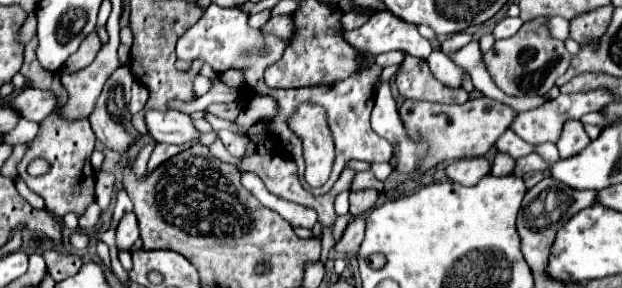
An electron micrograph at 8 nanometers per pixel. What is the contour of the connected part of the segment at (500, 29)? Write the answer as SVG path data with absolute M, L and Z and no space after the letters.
M503 18L503 20L495 26L493 34L495 34L497 40L499 40L499 38L509 38L509 36L517 34L517 30L521 28L521 24L523 24L521 18Z

